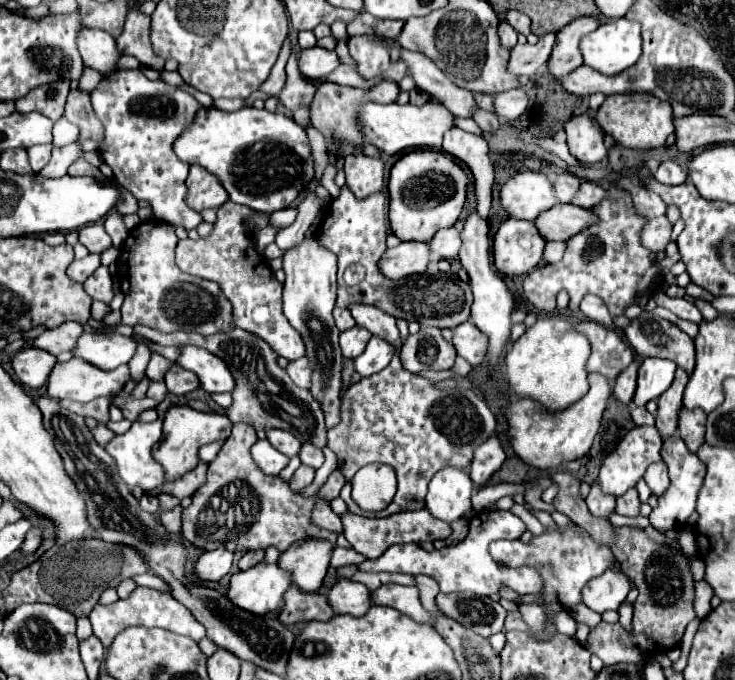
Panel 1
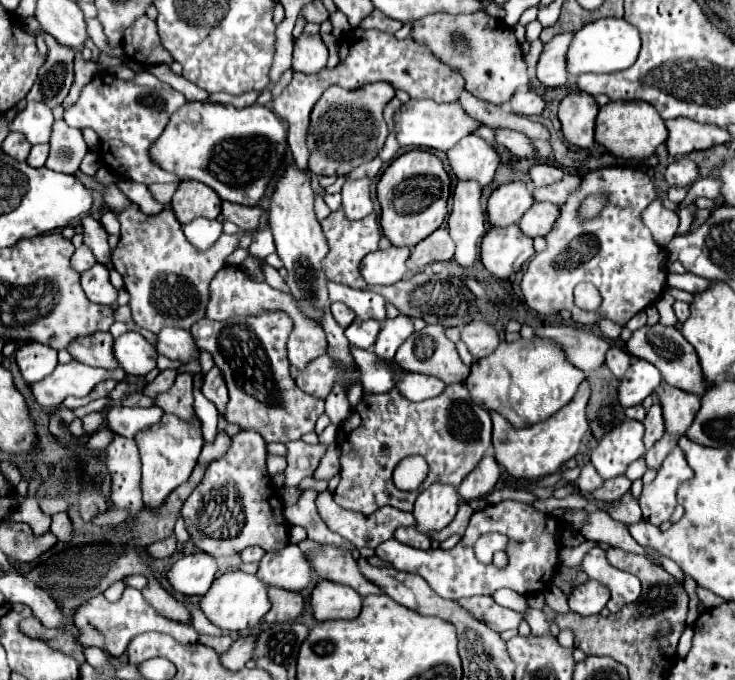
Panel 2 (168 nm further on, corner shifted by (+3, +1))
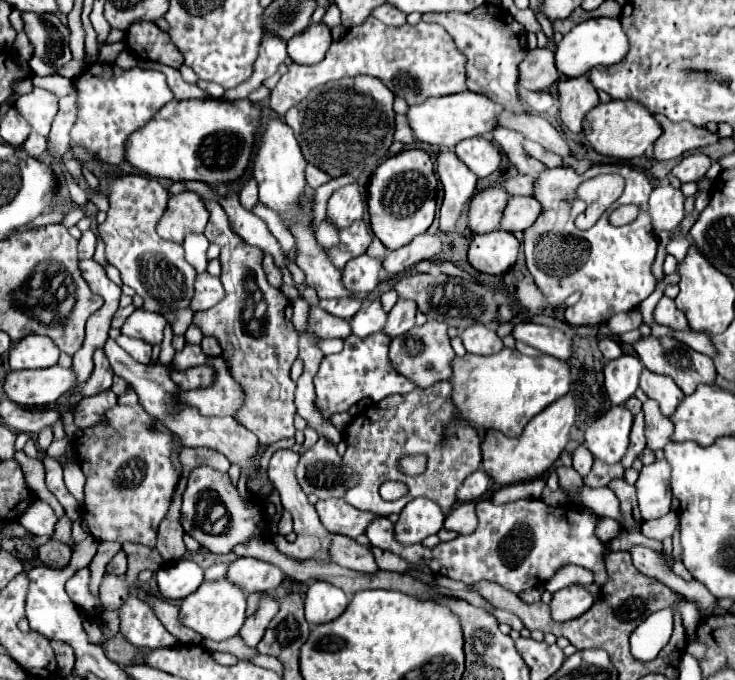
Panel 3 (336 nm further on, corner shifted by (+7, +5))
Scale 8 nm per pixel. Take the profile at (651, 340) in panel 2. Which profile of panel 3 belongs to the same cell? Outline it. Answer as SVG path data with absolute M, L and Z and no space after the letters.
M650 334L650 336L644 336L644 338L636 340L632 346L634 346L638 358L642 360L642 364L644 364L648 370L652 370L652 372L656 372L656 374L666 374L666 376L670 376L670 378L680 386L680 390L682 390L684 394L692 394L698 384L714 384L714 378L716 378L714 362L712 362L708 356L704 356L704 354L692 350L690 346L678 342L678 340L672 338L672 336L662 336L662 340L660 340L660 338L654 338L654 336Z

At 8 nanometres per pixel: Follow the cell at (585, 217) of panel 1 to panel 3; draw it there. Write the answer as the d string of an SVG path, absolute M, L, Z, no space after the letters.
M512 196L508 200L506 210L504 210L504 218L502 218L500 228L508 230L508 232L528 230L528 226L532 226L536 222L538 214L540 214L540 202L536 202L536 198Z

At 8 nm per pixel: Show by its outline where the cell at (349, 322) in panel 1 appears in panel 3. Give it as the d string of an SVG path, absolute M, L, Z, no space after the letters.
M334 298L334 300L320 300L318 306L326 312L330 312L332 316L350 320L362 308L362 302L356 298Z

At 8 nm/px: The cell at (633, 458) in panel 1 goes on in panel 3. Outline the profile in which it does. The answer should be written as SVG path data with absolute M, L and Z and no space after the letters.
M614 406L586 430L586 448L594 458L616 464L628 450L632 414L624 406Z

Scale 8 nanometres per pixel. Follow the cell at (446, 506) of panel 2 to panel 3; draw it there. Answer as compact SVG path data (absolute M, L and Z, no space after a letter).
M414 498L404 506L394 526L396 540L402 544L418 544L430 534L438 534L444 524L444 510L432 498Z

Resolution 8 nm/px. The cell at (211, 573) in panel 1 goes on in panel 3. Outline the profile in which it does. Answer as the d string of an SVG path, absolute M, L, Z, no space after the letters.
M180 558L176 562L164 564L156 572L156 580L158 580L160 594L164 598L184 600L188 594L192 594L202 584L204 572L196 562L188 558Z

